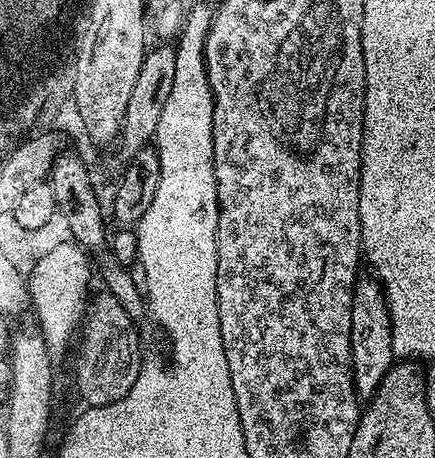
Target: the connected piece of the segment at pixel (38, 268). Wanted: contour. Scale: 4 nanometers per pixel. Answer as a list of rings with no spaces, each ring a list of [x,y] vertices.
[[[63,241],[61,245],[48,251],[35,265],[29,278],[32,311],[38,319],[37,328],[48,349],[50,366],[58,369],[66,357],[66,345],[74,331],[79,328],[85,307],[86,291],[92,275],[92,265],[87,252],[73,241]]]

